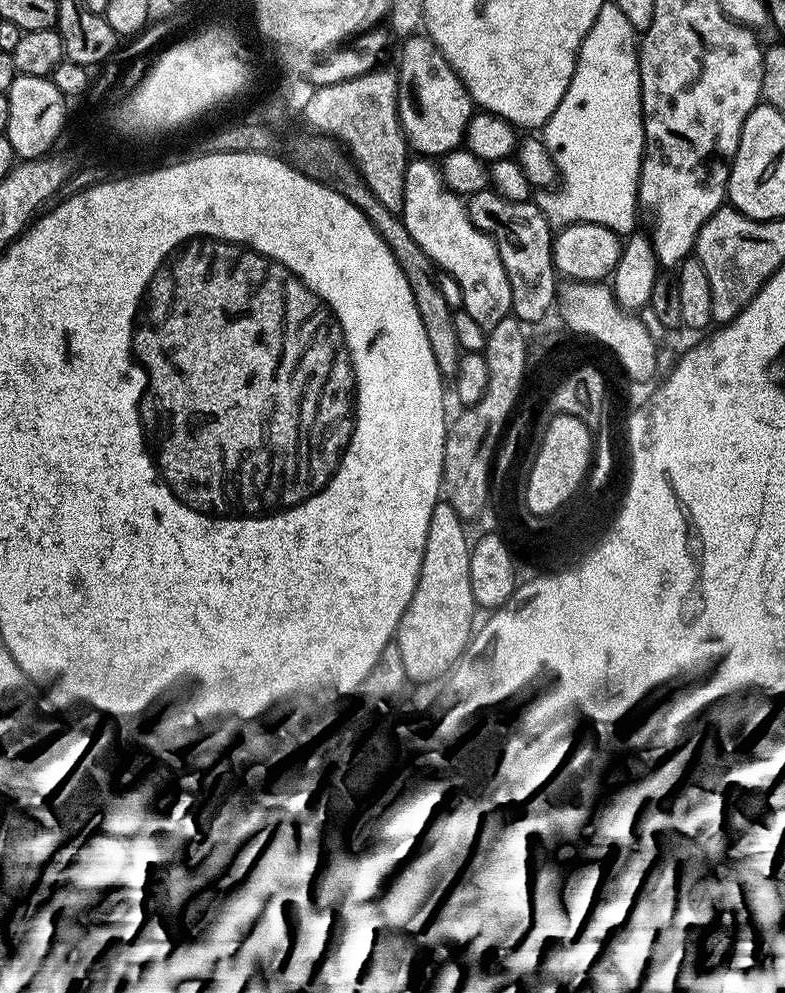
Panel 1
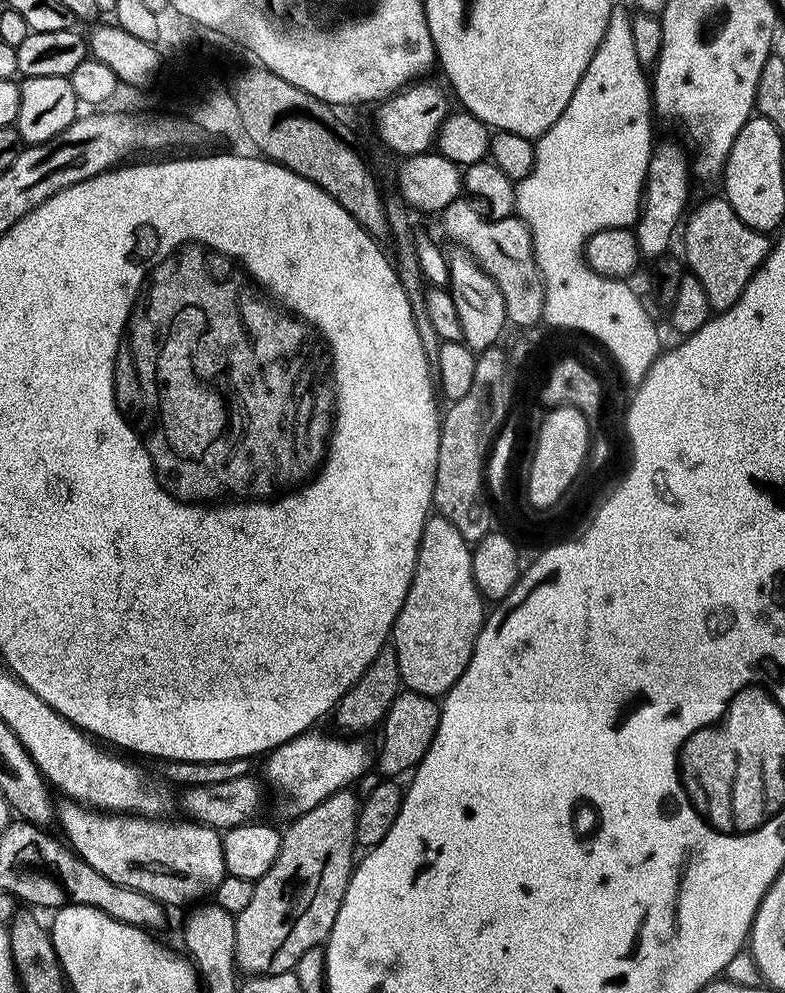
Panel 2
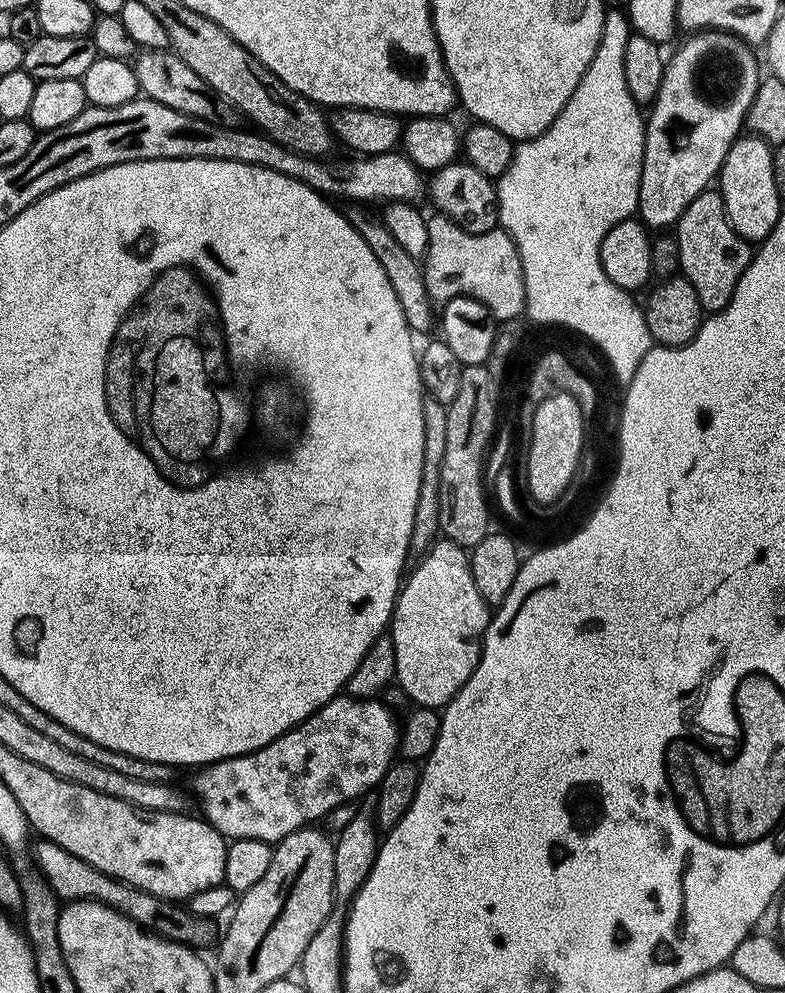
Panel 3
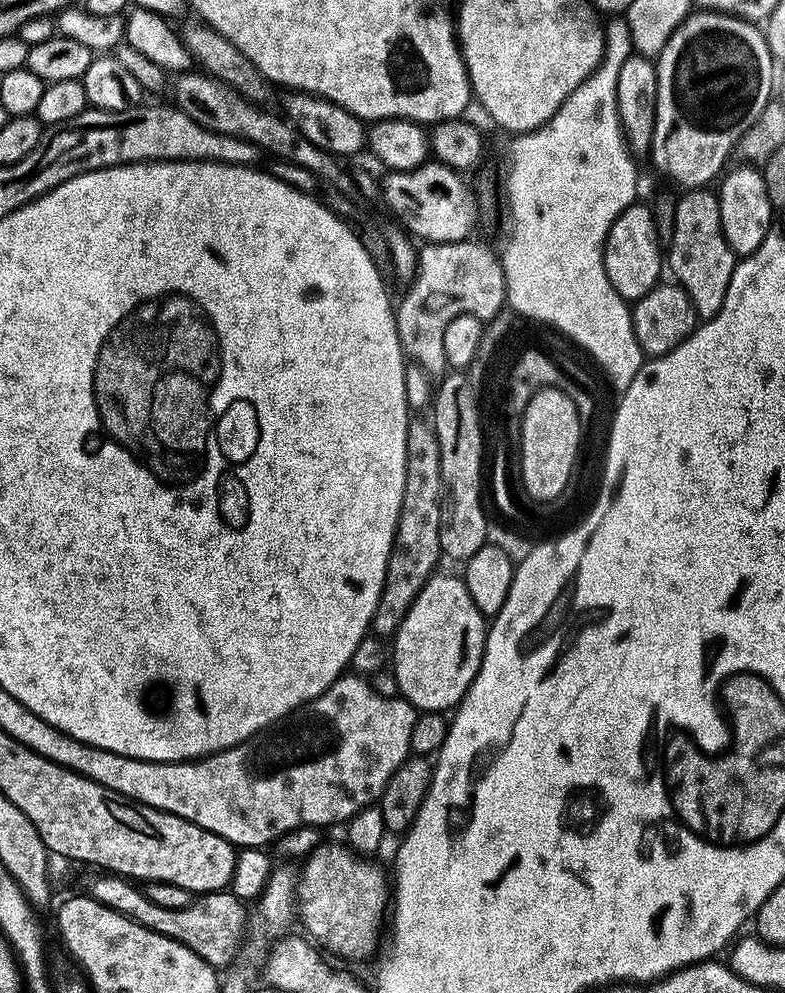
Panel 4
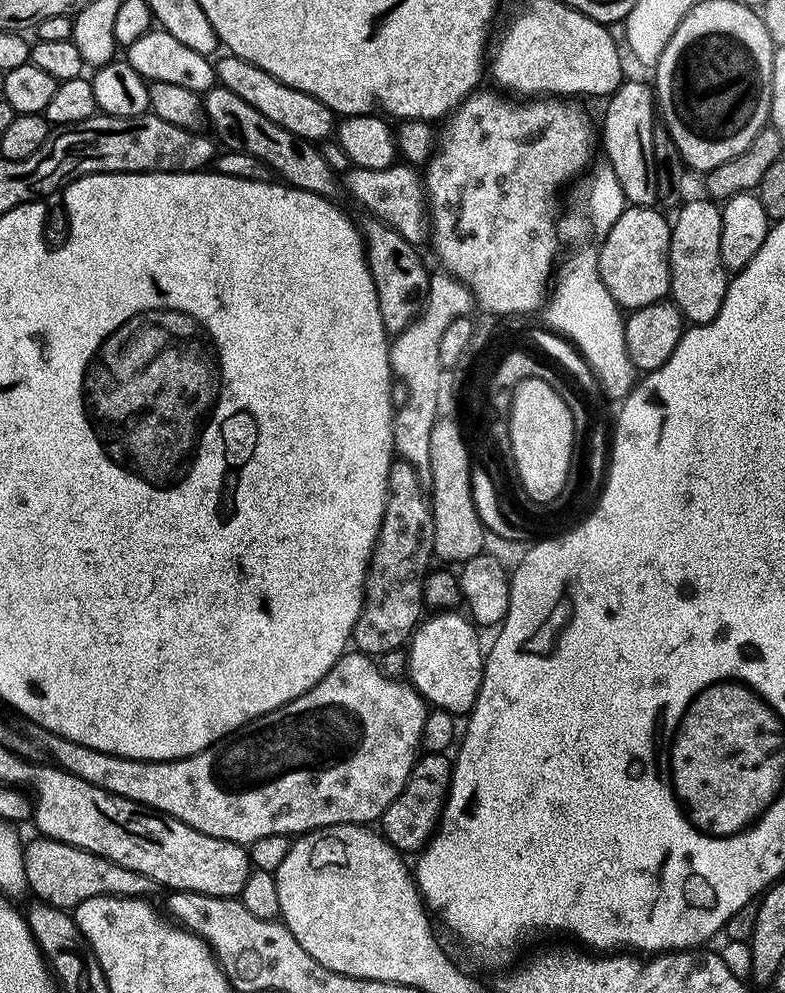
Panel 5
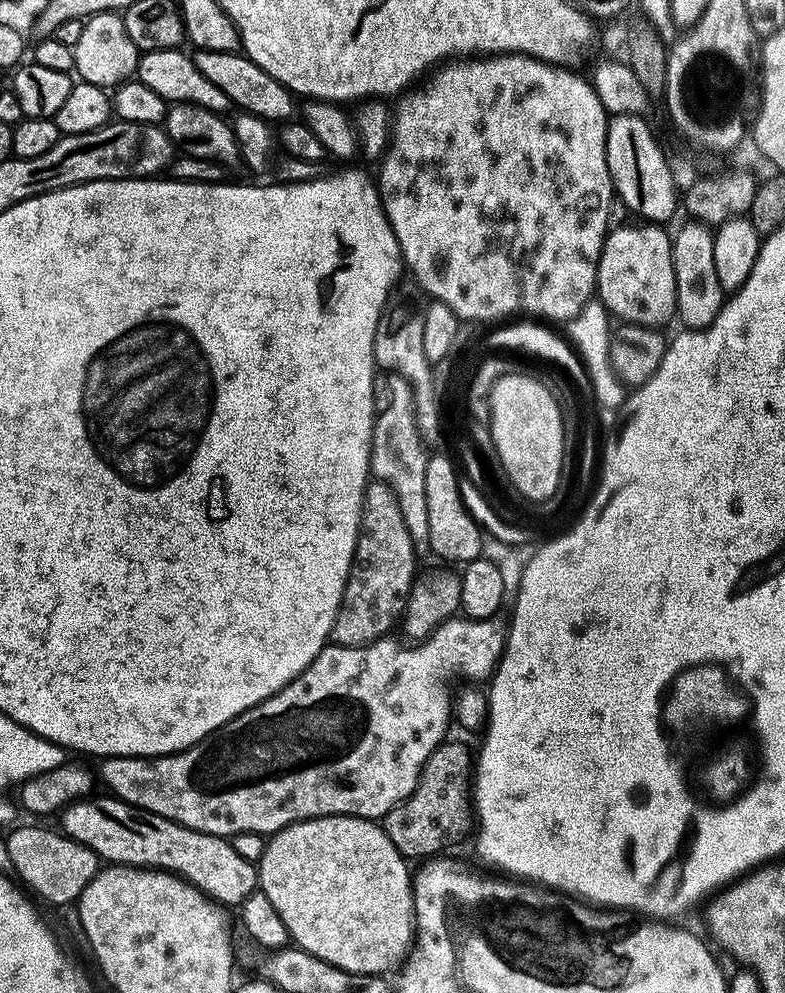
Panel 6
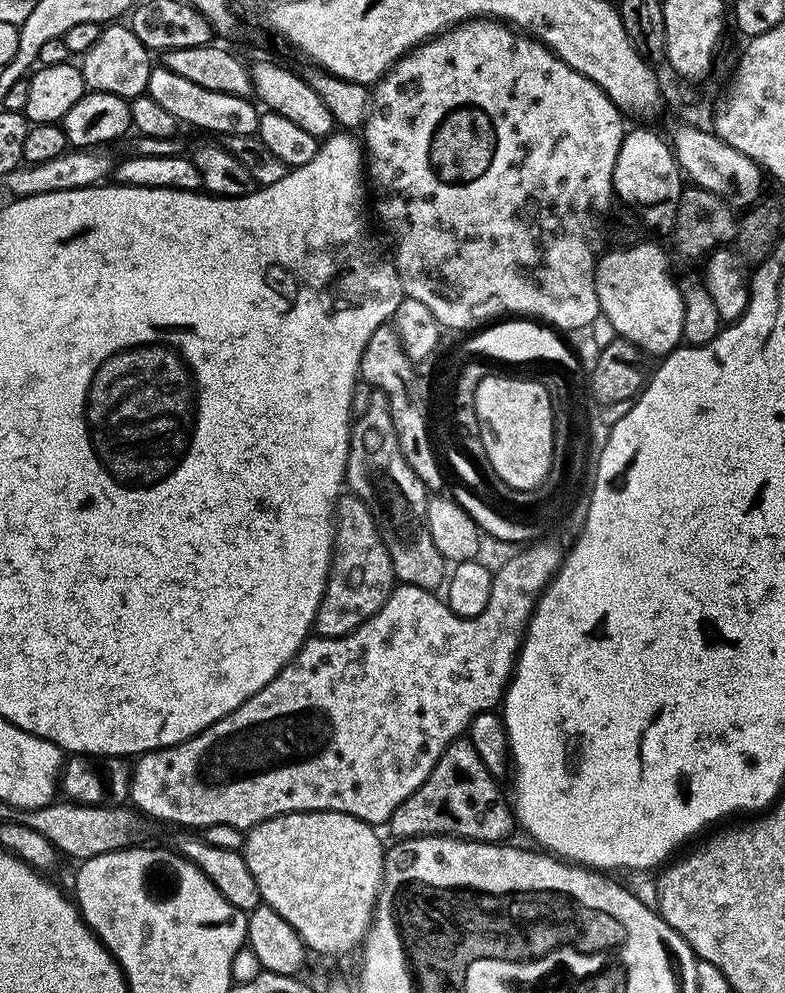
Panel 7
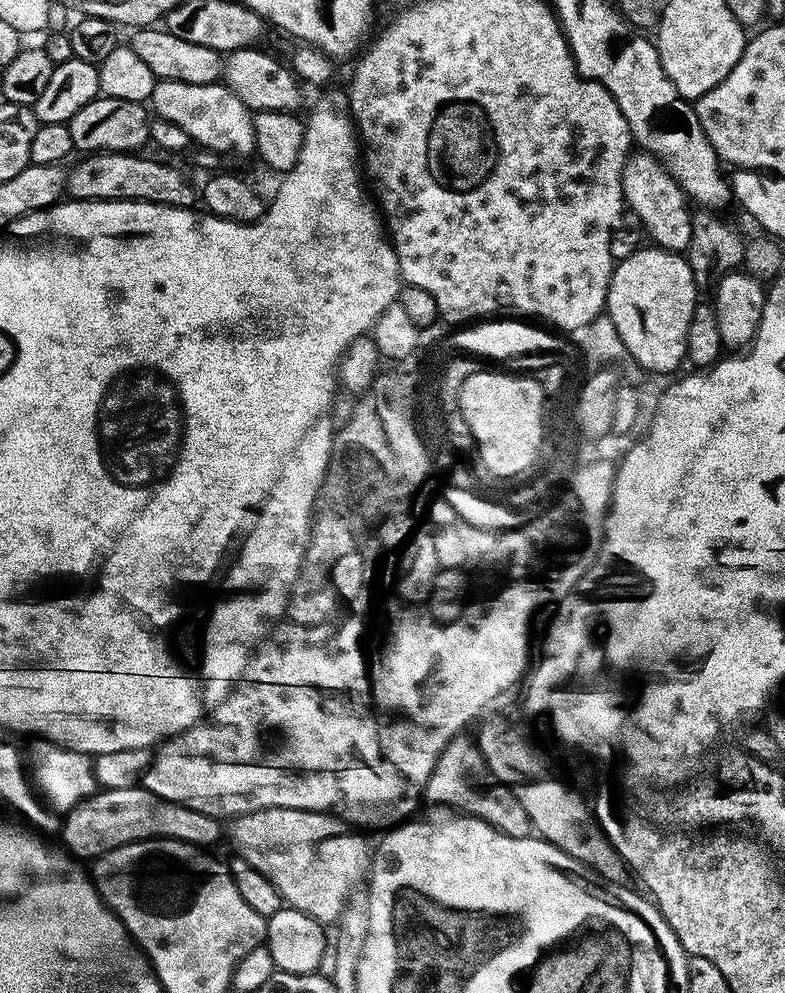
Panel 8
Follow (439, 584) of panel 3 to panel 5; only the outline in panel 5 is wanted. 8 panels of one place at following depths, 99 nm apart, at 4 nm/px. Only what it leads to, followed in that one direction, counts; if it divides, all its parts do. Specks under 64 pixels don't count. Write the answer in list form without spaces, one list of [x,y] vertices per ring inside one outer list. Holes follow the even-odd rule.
[[[440,610],[432,617],[425,619],[413,631],[410,639],[407,641],[406,649],[408,653],[408,671],[407,679],[413,688],[424,697],[425,701],[433,709],[453,714],[467,714],[472,711],[474,702],[480,693],[482,678],[484,677],[485,653],[480,652],[480,640],[476,637],[478,628],[467,615],[459,616],[456,610]]]

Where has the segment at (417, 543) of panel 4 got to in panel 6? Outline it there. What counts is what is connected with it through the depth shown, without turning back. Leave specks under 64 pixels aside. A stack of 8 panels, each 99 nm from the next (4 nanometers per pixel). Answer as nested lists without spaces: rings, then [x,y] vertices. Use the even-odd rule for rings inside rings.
[[[369,481],[363,512],[355,558],[329,636],[331,643],[344,648],[359,648],[391,633],[388,631],[403,617],[418,568],[415,540],[402,518],[397,496],[387,481]]]

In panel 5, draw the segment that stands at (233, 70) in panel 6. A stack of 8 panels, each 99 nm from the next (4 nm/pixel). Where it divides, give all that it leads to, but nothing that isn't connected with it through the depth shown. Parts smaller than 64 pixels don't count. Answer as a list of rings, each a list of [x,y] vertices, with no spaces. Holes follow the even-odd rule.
[[[224,54],[221,60],[215,61],[215,65],[219,87],[238,94],[242,102],[250,102],[254,110],[266,114],[270,122],[278,122],[282,130],[290,130],[290,134],[309,142],[323,142],[333,135],[334,114],[326,105],[318,102],[318,98],[302,90],[294,90],[294,86],[286,86],[286,82],[274,78],[274,74],[266,74],[266,70],[231,54]]]

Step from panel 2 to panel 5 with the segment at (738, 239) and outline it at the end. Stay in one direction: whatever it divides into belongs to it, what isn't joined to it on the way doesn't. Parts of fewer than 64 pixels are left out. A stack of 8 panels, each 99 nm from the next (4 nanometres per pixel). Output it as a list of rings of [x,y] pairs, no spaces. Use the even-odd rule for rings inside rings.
[[[711,198],[704,200],[685,199],[676,208],[674,219],[671,221],[672,237],[670,238],[670,250],[668,251],[668,265],[670,266],[670,286],[668,291],[672,303],[678,306],[678,310],[684,315],[689,325],[708,324],[722,310],[722,302],[728,293],[730,283],[730,270],[722,262],[722,250],[720,239],[722,238],[722,214],[721,205]]]

